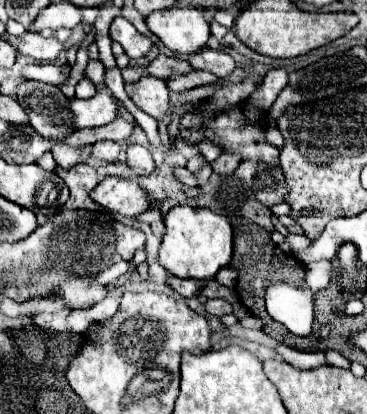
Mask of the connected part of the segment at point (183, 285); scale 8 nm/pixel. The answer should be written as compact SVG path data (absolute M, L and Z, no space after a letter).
M168 276L168 282L170 286L180 292L184 298L192 298L196 296L204 286L206 286L206 280L182 280L182 278L176 278L176 276Z

